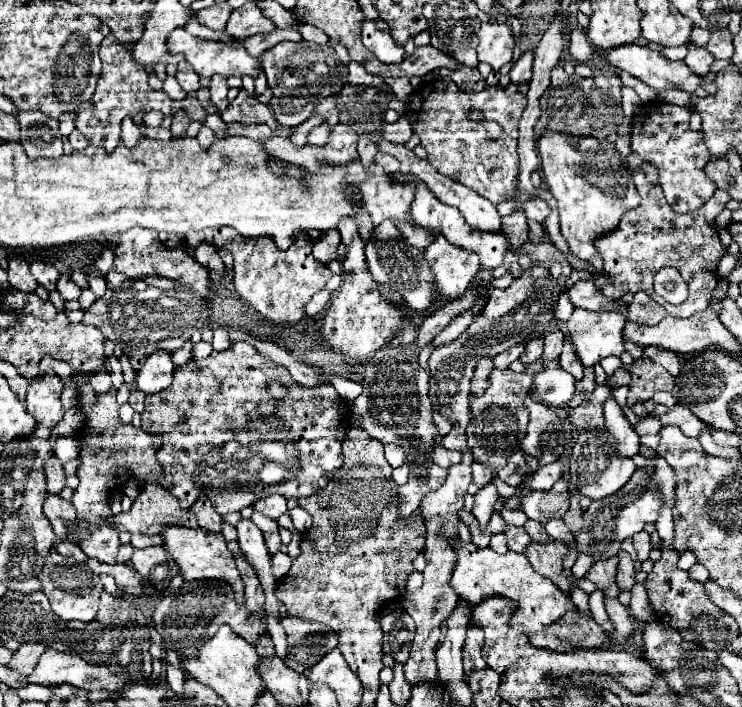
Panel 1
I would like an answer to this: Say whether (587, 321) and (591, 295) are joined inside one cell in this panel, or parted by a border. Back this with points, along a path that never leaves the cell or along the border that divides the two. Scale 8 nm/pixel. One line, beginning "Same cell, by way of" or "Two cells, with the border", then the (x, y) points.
Two cells, with the border (576, 309), (580, 308), (593, 312), (615, 311), (620, 312), (621, 314), (623, 314), (623, 316), (626, 317)

